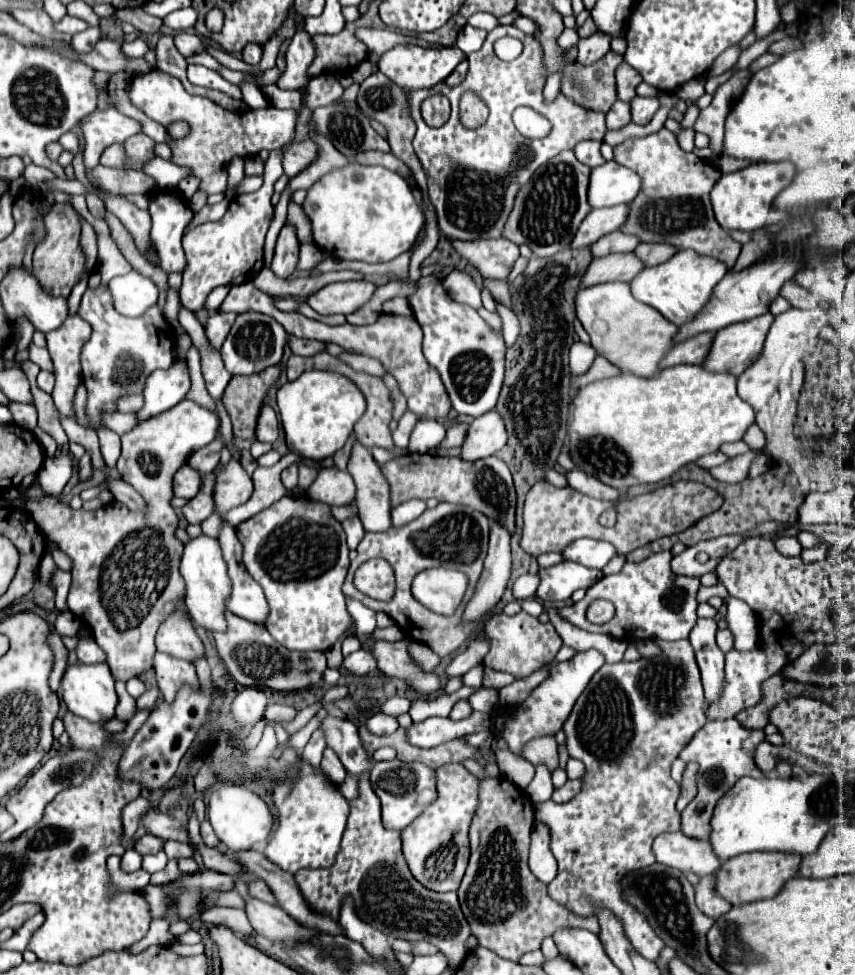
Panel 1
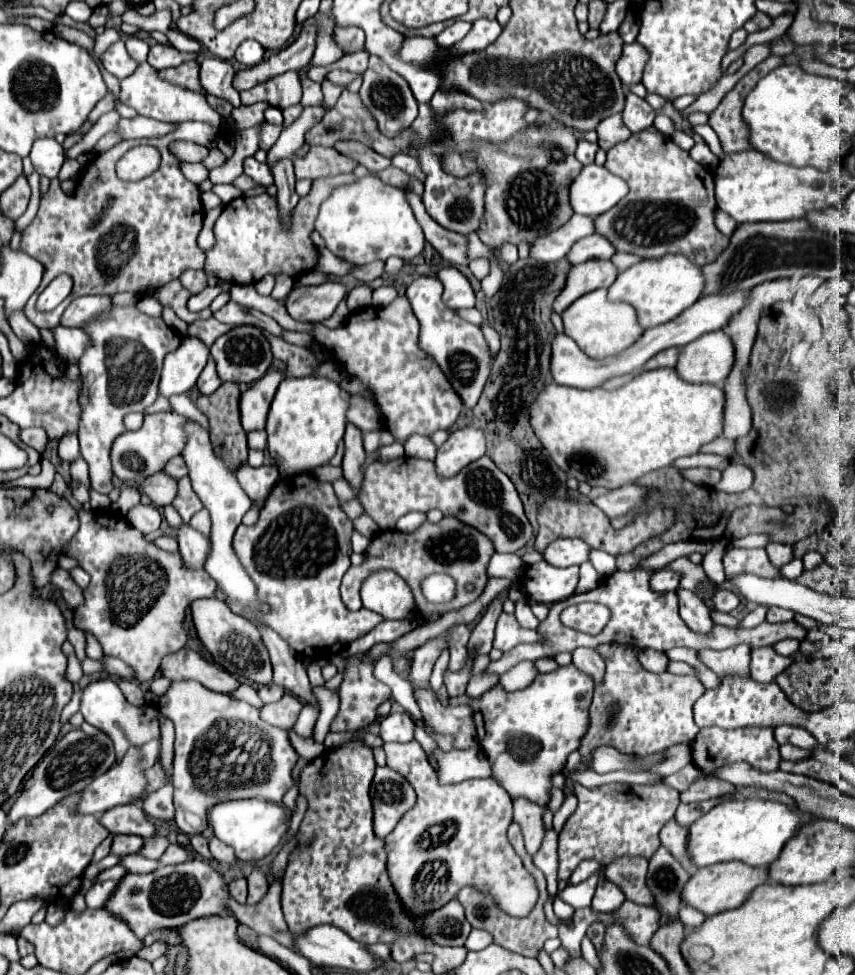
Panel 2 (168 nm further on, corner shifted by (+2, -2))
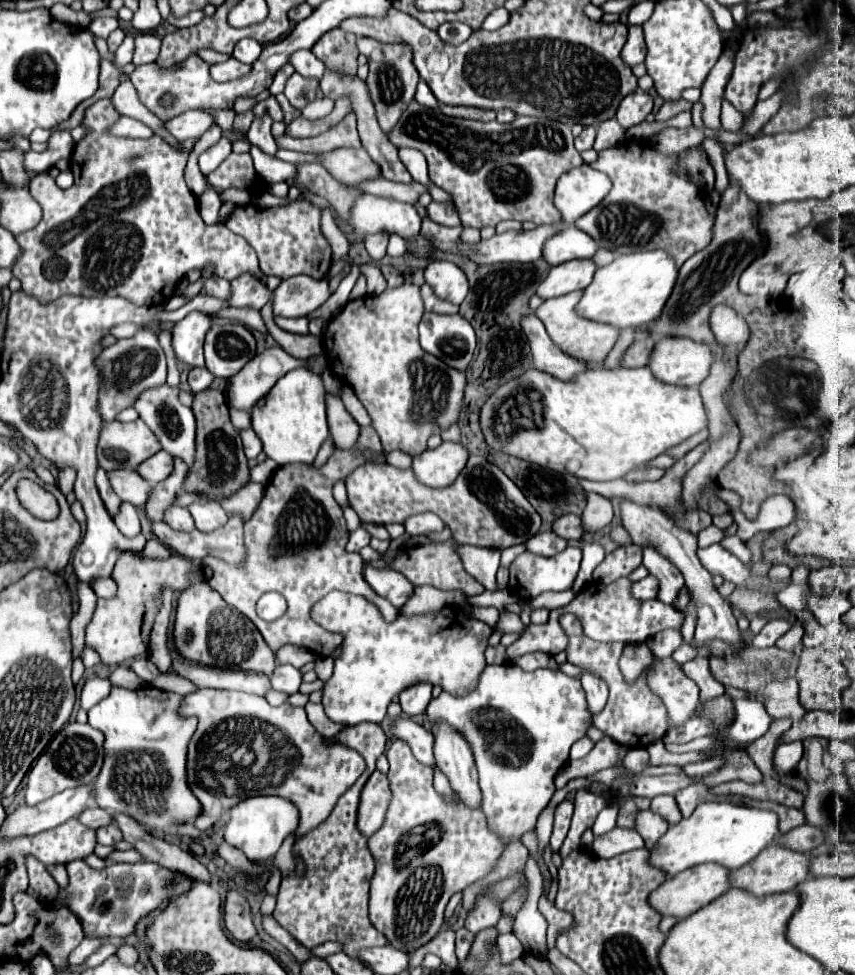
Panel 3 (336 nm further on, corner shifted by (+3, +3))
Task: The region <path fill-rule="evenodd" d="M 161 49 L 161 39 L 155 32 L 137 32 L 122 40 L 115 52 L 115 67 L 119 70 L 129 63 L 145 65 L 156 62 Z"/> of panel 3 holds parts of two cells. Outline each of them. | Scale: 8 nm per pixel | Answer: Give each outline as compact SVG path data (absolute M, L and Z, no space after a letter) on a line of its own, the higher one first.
M137 32L132 35L134 38L135 50L133 53L134 65L145 65L156 62L161 49L161 39L155 32Z
M128 35L125 39L122 40L122 44L118 46L118 49L115 52L115 67L121 70L123 66L131 63L131 61L133 61L134 50L134 38L132 35Z

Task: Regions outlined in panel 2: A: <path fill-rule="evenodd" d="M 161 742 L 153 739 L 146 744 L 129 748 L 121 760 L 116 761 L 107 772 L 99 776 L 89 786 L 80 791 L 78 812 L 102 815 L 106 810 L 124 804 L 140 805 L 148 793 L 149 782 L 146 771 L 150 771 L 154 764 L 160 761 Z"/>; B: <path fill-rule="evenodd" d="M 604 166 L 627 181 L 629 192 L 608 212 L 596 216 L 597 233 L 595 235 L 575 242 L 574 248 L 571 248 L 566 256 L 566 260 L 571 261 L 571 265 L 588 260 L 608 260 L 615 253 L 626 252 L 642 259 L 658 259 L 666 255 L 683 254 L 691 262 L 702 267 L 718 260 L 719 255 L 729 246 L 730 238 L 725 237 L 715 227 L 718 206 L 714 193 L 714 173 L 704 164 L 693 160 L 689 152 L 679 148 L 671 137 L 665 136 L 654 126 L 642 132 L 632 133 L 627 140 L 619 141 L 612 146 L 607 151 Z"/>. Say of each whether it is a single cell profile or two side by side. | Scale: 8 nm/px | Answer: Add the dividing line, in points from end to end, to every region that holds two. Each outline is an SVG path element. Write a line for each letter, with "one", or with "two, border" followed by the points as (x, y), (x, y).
A: one
B: two, border (597, 232), (602, 234), (618, 251)

